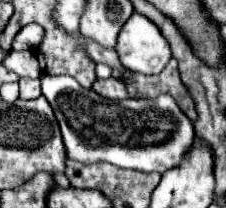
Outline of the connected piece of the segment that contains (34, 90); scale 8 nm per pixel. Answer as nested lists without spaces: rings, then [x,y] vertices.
[[[20,78],[20,100],[34,100],[40,96],[40,80]]]

